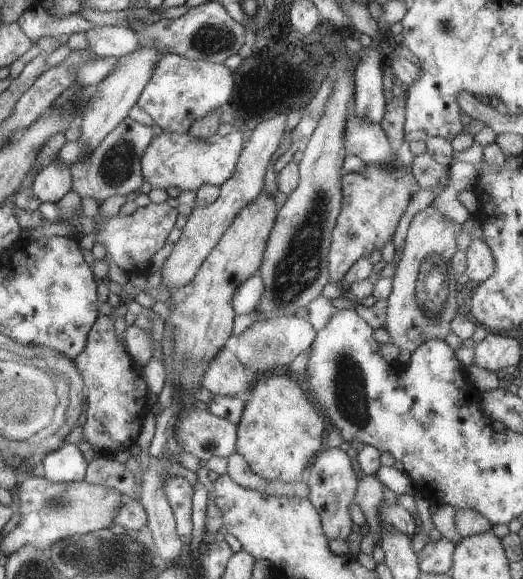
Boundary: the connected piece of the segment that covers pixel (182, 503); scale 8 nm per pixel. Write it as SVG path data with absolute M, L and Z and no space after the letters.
M181 475L165 477L164 494L175 520L175 529L183 545L191 542L191 493L192 485Z

